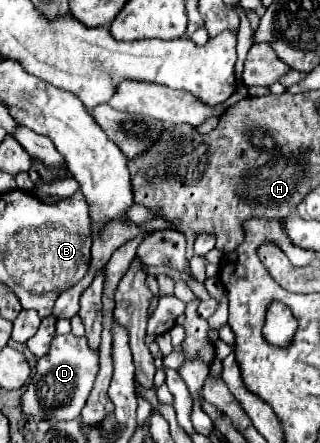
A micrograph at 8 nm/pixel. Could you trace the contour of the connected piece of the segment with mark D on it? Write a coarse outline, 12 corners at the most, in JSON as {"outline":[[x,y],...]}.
{"outline":[[55,336],[21,410],[53,422],[81,414],[99,370],[85,338]]}

